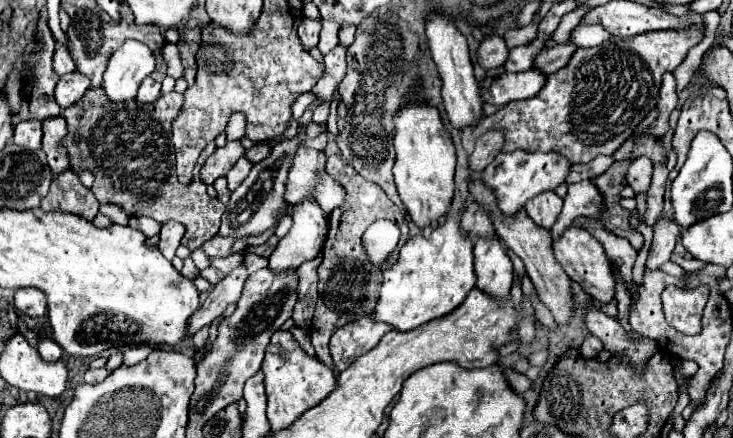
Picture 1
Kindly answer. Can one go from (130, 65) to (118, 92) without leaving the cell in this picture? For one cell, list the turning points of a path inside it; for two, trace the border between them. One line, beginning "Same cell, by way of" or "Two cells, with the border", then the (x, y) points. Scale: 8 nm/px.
Same cell, by way of (120, 90)

